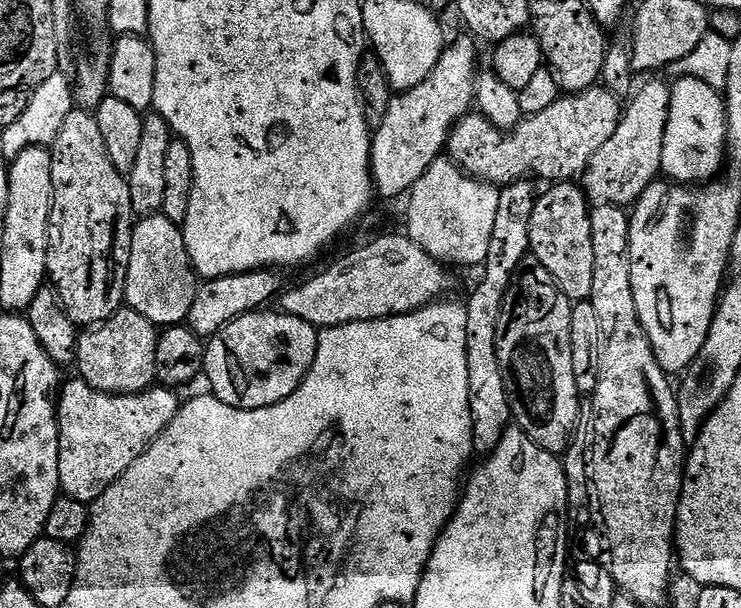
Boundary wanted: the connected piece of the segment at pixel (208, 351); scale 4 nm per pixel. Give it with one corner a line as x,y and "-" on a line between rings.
261,310
248,312
244,316
234,318
219,332
207,341
204,349
203,375
208,376
211,395
217,396
235,408
258,410
266,406
274,406
282,402
282,398
290,398
294,390
306,378
310,366
314,366
314,354
318,350
318,329
310,322
302,322
302,318
294,318
289,312
279,310

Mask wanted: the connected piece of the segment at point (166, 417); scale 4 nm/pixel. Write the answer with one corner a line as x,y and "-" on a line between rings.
65,379
58,392
56,417
60,427
60,449
58,450
58,474
60,475
60,490
63,495
81,500
91,505
109,486
149,448
166,430
166,426
180,413
181,397
178,398
173,389
163,386
153,386
144,392
129,396
115,396
109,392
100,392
91,388
84,380

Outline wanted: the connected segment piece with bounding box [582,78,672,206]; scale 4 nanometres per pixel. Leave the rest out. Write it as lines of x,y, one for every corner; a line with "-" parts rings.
660,78
649,79
652,81
642,85
640,93
638,88
629,104
627,101
618,130
614,130
614,138
610,138
610,142
606,142
606,146
595,152
584,165
582,189
593,205
635,205
638,197
661,175
662,142
666,138
672,89
656,79

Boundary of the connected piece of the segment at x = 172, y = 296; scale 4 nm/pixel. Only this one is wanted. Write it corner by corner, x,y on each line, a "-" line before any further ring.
153,214
139,217
135,221
132,230
132,245
130,246
130,266
126,274
126,286
124,287
124,302
127,307
132,308
142,318
146,318
157,329
175,328
183,325
190,314
190,306
194,306
194,298
198,287
196,269
193,268
184,233
181,225
170,222
163,214

